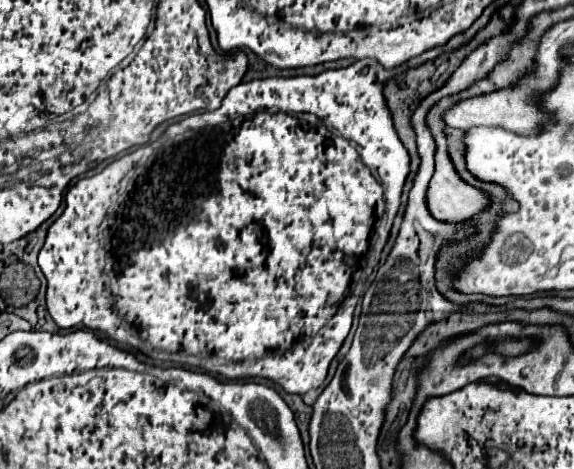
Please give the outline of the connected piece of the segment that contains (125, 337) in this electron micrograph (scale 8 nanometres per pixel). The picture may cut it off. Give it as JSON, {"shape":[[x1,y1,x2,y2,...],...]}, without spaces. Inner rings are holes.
{"shape":[[434,48,432,52,424,52,424,56,416,56,416,60,410,60,408,64,402,64,400,68,394,70,380,68,380,64,372,64,372,60,358,60,346,68,326,70,318,76,266,78,266,80,240,82,226,94,220,110,194,114,190,118,174,122,166,128,166,132,158,140,146,144,142,150,130,152,110,162,102,172,90,178,80,178,66,192,66,208,62,216,56,218,54,224,48,228,46,242,38,256,38,264,48,280,48,290,46,290,48,312,56,322,56,326,98,330,120,344,140,350,144,356,152,360,202,368,206,372,214,372,230,380,266,378,278,384,288,394,306,394,308,390,320,388,326,380,330,362,334,360,344,338,350,332,354,308,356,302,360,300,358,288,354,288,356,290,354,298,348,296,354,284,352,278,360,270,366,257,367,261,379,262,401,204,406,174,410,172,410,156,396,134,392,112,384,98,384,84,390,78,408,72,410,68,434,60,442,52,444,52,442,48],[362,152,372,152,372,166,368,160,364,160]]}

